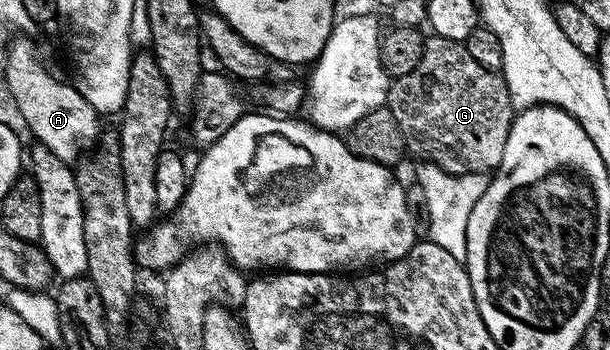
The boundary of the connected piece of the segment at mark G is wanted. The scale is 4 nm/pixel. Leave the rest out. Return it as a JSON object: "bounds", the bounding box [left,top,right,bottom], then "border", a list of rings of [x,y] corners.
{"bounds":[387,34,515,175],"border":[[[430,34],[425,40],[423,57],[419,61],[419,65],[415,65],[415,69],[411,69],[411,73],[396,76],[390,82],[387,106],[403,133],[408,154],[410,156],[418,155],[418,160],[431,162],[439,169],[443,169],[452,175],[485,175],[486,173],[496,172],[497,167],[503,161],[503,149],[507,149],[507,133],[511,129],[515,118],[511,95],[508,92],[503,75],[491,69],[483,69],[483,65],[479,65],[479,61],[475,61],[475,57],[471,57],[471,53],[467,53],[464,42],[434,34]]]}

